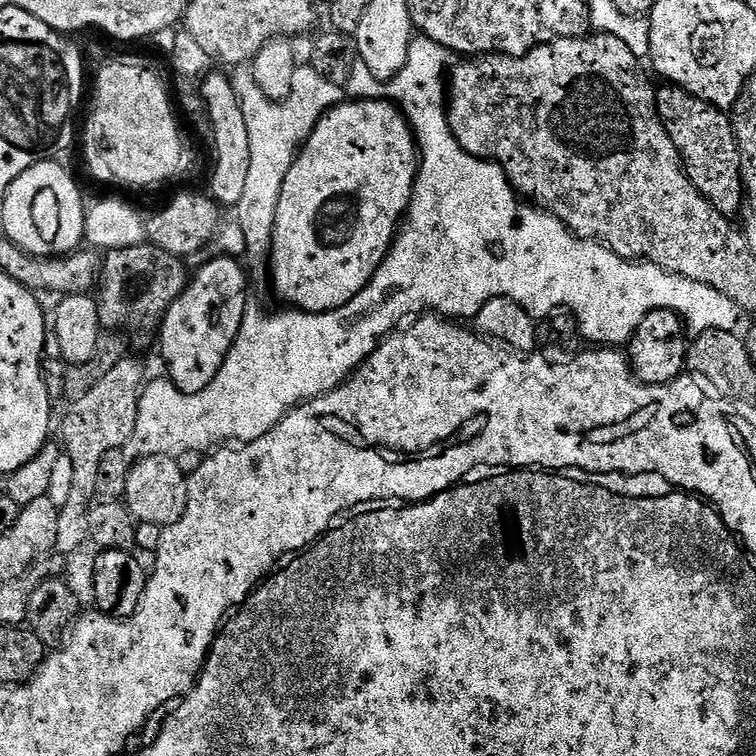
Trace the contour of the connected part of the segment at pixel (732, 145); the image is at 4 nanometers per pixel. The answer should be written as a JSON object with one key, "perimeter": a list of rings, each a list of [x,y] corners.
{"perimeter":[[[660,86],[656,88],[656,113],[660,115],[660,125],[664,128],[667,143],[678,150],[680,165],[690,178],[692,185],[724,216],[735,217],[740,203],[746,200],[744,191],[744,175],[740,173],[740,147],[736,141],[736,132],[732,128],[732,117],[723,108],[716,108],[702,98],[690,94],[684,88]]]}

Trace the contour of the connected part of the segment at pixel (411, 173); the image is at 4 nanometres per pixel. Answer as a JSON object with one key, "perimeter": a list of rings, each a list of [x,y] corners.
{"perimeter":[[[354,100],[338,105],[325,112],[318,126],[309,134],[300,149],[296,160],[290,166],[290,174],[286,174],[286,182],[282,182],[282,194],[278,198],[278,214],[272,231],[272,251],[270,253],[270,276],[276,292],[285,300],[287,307],[302,312],[333,312],[345,308],[362,289],[372,281],[374,274],[380,268],[380,263],[388,257],[388,249],[396,239],[398,225],[403,221],[408,203],[412,200],[412,191],[416,185],[416,169],[418,167],[418,149],[416,138],[408,119],[395,104],[383,100]]]}

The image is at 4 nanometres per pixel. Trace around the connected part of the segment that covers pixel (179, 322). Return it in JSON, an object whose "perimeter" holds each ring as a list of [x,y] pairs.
{"perimeter":[[[228,256],[206,261],[189,279],[188,289],[172,303],[158,329],[160,352],[168,367],[167,379],[186,394],[198,394],[214,382],[238,338],[242,318],[250,303],[250,276],[241,264]]]}

